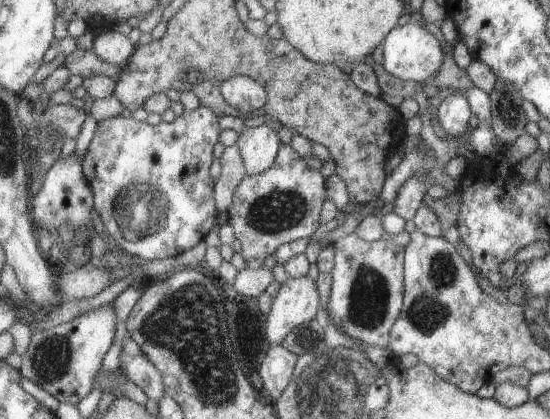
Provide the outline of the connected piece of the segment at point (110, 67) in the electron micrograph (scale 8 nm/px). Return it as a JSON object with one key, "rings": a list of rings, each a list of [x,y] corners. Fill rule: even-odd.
{"rings":[[[73,50],[73,52],[68,54],[63,66],[70,70],[71,75],[79,74],[83,79],[95,75],[117,78],[122,71],[121,66],[104,61],[93,50]]]}

